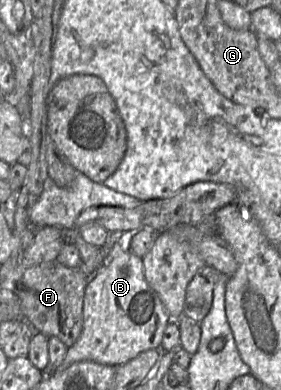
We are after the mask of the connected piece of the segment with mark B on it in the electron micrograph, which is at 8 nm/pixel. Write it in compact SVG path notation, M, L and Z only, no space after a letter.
M130 250L110 256L106 263L88 280L83 299L83 326L78 340L67 348L63 362L57 369L64 370L80 361L120 366L150 349L161 349L164 330L172 322L158 295L145 280L142 259Z

